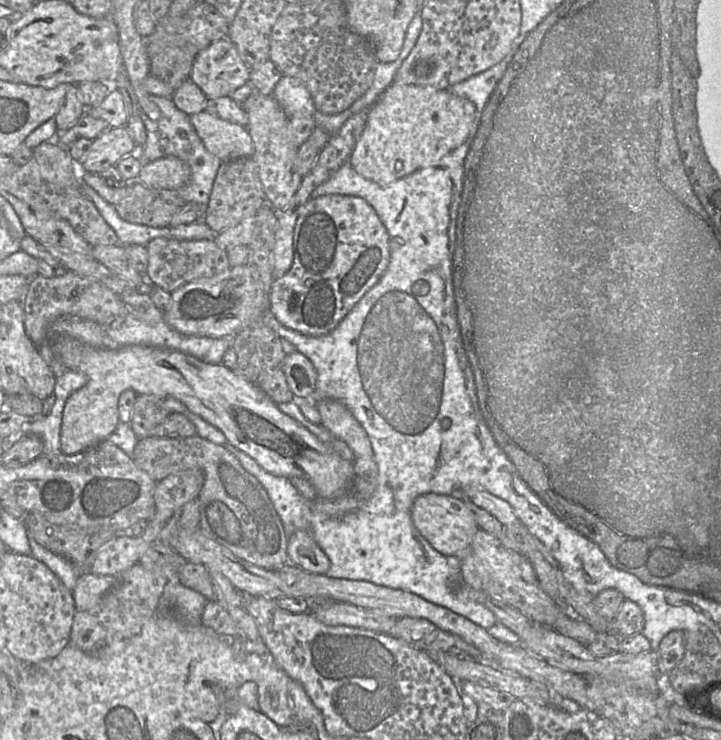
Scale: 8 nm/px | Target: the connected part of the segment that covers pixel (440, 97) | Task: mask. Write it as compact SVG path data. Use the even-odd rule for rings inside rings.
M391 84L370 108L364 130L351 152L348 163L361 176L387 184L437 163L467 139L476 118L476 108L469 99L457 96L448 89L431 86Z

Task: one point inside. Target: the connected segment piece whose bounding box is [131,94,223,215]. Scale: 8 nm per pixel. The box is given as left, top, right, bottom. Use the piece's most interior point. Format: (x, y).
(169, 132)

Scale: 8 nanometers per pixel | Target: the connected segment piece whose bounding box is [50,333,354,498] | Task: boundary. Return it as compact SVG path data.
M52 334L50 339L50 347L52 352L54 353L55 357L69 370L78 371L83 373L86 378L86 384L72 393L69 398L67 399L64 410L63 410L63 417L62 417L62 424L61 424L61 433L60 433L60 444L61 444L61 452L66 455L77 454L84 450L87 450L96 444L105 441L110 434L112 434L117 426L120 423L119 420L119 410L118 410L118 400L122 392L126 390L133 390L135 391L138 396L139 395L154 395L159 398L174 398L184 404L187 409L200 416L202 419L213 425L214 427L218 428L223 432L226 437L227 442L231 445L236 447L237 449L243 451L247 455L249 455L252 459L254 459L259 466L261 466L265 471L282 476L285 478L292 478L292 477L300 477L312 484L315 488L317 493L324 497L324 498L336 498L342 495L347 494L352 489L352 483L354 479L354 467L352 460L347 460L342 458L338 454L334 453L325 443L319 440L312 432L310 432L306 427L302 424L297 422L292 417L284 414L279 410L279 407L276 403L274 403L268 395L260 389L255 384L249 382L244 377L235 373L231 368L227 368L222 364L210 364L199 360L198 358L185 354L183 352L177 350L171 350L168 348L162 347L155 347L155 346L148 346L148 345L127 345L123 346L118 349L102 349L102 348L95 348L88 344L83 343L82 341L71 337L69 335L58 335Z

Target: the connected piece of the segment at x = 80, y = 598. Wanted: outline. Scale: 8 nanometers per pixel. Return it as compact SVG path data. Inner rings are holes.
M81 572L72 589L76 612L90 610L118 582L118 576Z

